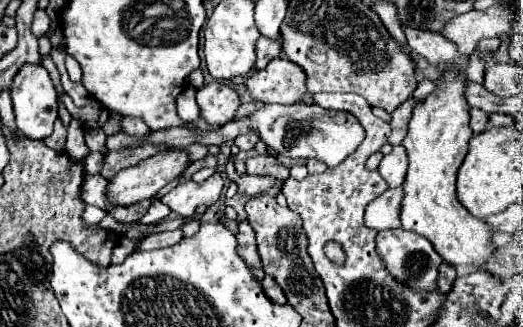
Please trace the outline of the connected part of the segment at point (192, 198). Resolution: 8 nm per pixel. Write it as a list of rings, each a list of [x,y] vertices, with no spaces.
[[[215,172],[211,178],[207,178],[201,184],[197,184],[193,180],[181,182],[175,190],[165,194],[161,198],[161,202],[167,204],[181,218],[191,218],[195,214],[197,206],[215,204],[221,196],[221,190],[223,190],[223,178],[219,176],[219,172]]]

